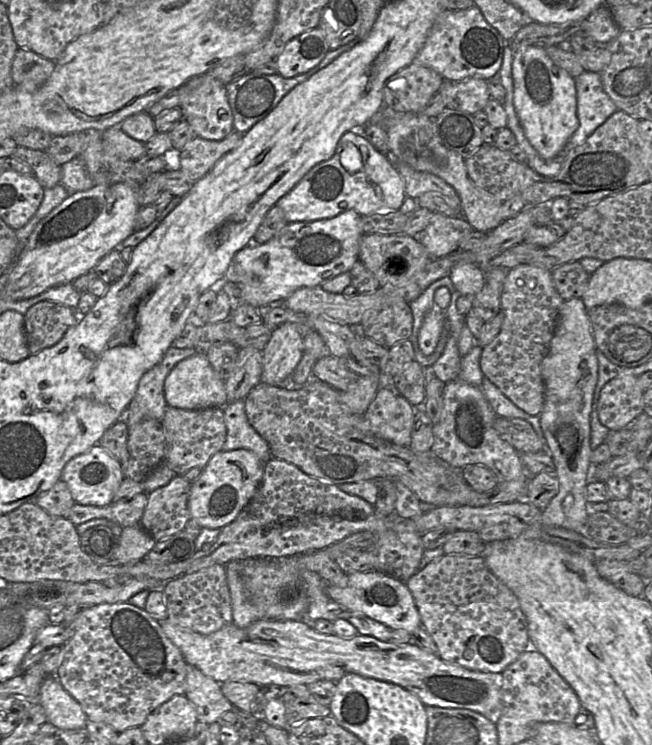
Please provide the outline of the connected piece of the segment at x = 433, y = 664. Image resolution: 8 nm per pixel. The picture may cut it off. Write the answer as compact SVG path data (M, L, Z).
M168 618L158 622L168 639L180 649L186 663L197 667L202 673L219 683L237 681L257 685L275 684L289 687L303 684L307 686L319 680L337 682L344 675L355 673L400 685L414 693L425 706L465 708L484 715L494 723L501 715L501 673L474 671L445 662L438 654L430 653L412 641L408 644L395 644L359 634L351 638L342 638L335 634L319 633L311 626L298 620L261 619L246 628L238 628L234 623L231 623L208 635L173 624Z

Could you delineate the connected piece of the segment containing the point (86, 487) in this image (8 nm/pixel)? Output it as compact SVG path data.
M95 444L88 451L73 457L66 463L60 480L67 484L75 503L107 506L113 502L114 495L124 478L119 460L99 444Z

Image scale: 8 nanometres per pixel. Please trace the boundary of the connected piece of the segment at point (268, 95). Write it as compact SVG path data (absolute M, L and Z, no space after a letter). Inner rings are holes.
M354 38L352 41L334 49L329 50L323 60L314 68L308 72L296 75L292 78L284 78L279 74L261 74L257 72L251 72L246 74L226 85L226 91L228 96L228 101L233 113L233 126L234 131L240 133L246 133L251 129L258 121L266 117L281 101L281 99L295 86L306 81L313 74L319 70L325 68L334 59L345 51L351 49L359 42L359 39Z

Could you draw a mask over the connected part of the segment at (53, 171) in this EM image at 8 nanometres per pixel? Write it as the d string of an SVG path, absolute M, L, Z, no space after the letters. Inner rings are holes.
M17 146L11 157L27 163L44 189L61 184L61 166L44 151Z

